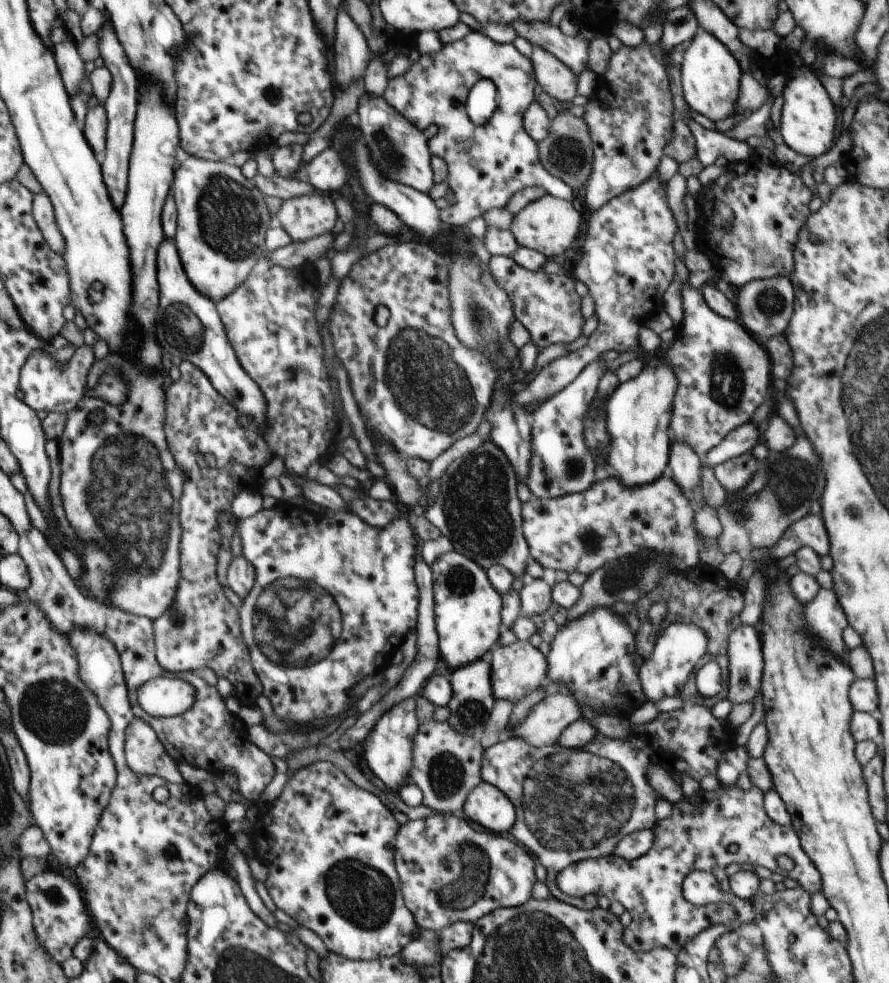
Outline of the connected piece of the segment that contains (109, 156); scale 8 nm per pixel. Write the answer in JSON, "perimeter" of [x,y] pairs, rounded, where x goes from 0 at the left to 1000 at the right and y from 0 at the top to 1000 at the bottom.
{"perimeter":[[[119,13],[118,17],[120,19],[118,24],[108,34],[111,37],[112,56],[126,79],[124,97],[116,105],[120,117],[120,140],[115,170],[119,173],[119,185],[124,185],[124,197],[128,197],[128,205],[133,205],[135,212],[139,208],[139,199],[143,195],[145,164],[151,145],[151,126],[157,94],[155,79],[147,71]]]}

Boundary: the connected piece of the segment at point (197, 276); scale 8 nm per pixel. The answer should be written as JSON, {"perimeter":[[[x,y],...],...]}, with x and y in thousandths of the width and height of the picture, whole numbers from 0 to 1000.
{"perimeter":[[[204,158],[193,200],[200,216],[197,250],[214,288],[238,306],[265,297],[291,273],[300,256],[298,239],[305,220],[296,196],[260,165]]]}

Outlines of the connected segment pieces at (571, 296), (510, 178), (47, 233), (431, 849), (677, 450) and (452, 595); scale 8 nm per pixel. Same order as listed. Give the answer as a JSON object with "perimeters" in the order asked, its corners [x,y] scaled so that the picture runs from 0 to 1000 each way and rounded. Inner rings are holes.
{"perimeters":[[[[553,259],[550,273],[556,284],[573,299],[579,323],[595,337],[597,346],[607,357],[620,350],[640,350],[655,342],[658,323],[654,319],[654,303],[639,279],[614,279],[611,275],[597,277],[566,259]]],[[[529,31],[520,41],[513,41],[513,43],[505,44],[504,42],[499,43],[499,47],[495,53],[488,54],[478,54],[472,57],[472,61],[470,63],[462,63],[462,69],[457,73],[457,75],[452,75],[451,77],[445,77],[443,80],[439,80],[430,98],[431,102],[438,107],[441,108],[441,111],[444,111],[449,116],[452,116],[457,122],[459,122],[466,129],[469,129],[470,132],[477,133],[483,128],[493,129],[493,135],[487,140],[480,142],[480,146],[484,153],[485,158],[490,158],[497,160],[502,167],[504,168],[504,186],[505,191],[511,196],[511,208],[507,209],[504,213],[496,214],[496,224],[502,228],[506,228],[508,230],[524,231],[530,224],[538,221],[544,221],[548,217],[551,217],[551,214],[555,213],[567,213],[573,204],[588,192],[596,192],[597,190],[609,190],[612,194],[616,195],[620,199],[630,201],[631,203],[639,203],[643,205],[645,192],[636,187],[630,181],[622,179],[619,177],[616,173],[610,168],[609,162],[606,161],[606,152],[604,145],[596,140],[596,138],[589,133],[588,130],[588,117],[592,115],[592,112],[596,109],[596,106],[602,103],[601,90],[603,90],[604,83],[602,82],[600,66],[597,62],[588,57],[578,49],[576,44],[573,45],[559,45],[555,43],[548,36],[544,36],[542,33],[534,33]],[[541,80],[551,81],[559,91],[559,108],[553,116],[553,119],[541,128],[533,128],[531,124],[529,124],[529,120],[524,118],[524,100],[531,91],[531,87],[539,83]]],[[[48,194],[44,197],[38,197],[37,214],[42,230],[49,237],[49,242],[54,244],[56,252],[72,260],[72,244],[62,226],[62,217],[60,216],[56,201],[53,201]]],[[[492,827],[486,828],[484,832],[477,832],[477,834],[460,834],[454,839],[450,839],[448,849],[444,854],[444,869],[443,880],[449,892],[450,906],[457,923],[466,932],[468,941],[472,945],[486,945],[493,949],[496,945],[501,945],[502,942],[512,940],[516,937],[525,937],[531,940],[535,939],[542,932],[566,923],[583,923],[589,921],[595,915],[597,915],[597,904],[603,896],[605,896],[601,889],[601,876],[598,871],[582,858],[578,858],[576,854],[573,854],[569,849],[558,849],[551,846],[538,846],[533,844],[529,838],[525,838],[524,834],[513,832],[508,827]]],[[[756,450],[750,481],[776,508],[778,508],[778,498],[789,491],[789,476],[789,468],[772,452]]],[[[514,561],[504,562],[490,568],[485,575],[487,583],[487,610],[489,639],[494,650],[494,667],[506,682],[515,681],[532,672],[549,668],[553,660],[560,655],[560,650],[566,642],[564,622],[566,616],[562,605],[551,593],[548,582],[535,572]]]]}

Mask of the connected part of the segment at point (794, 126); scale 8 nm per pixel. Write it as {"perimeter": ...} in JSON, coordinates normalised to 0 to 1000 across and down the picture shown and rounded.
{"perimeter":[[[902,67],[885,76],[881,92],[880,121],[875,133],[882,145],[893,155],[913,162],[926,159],[939,149],[944,137],[944,122],[939,108],[922,79],[909,67]]]}

